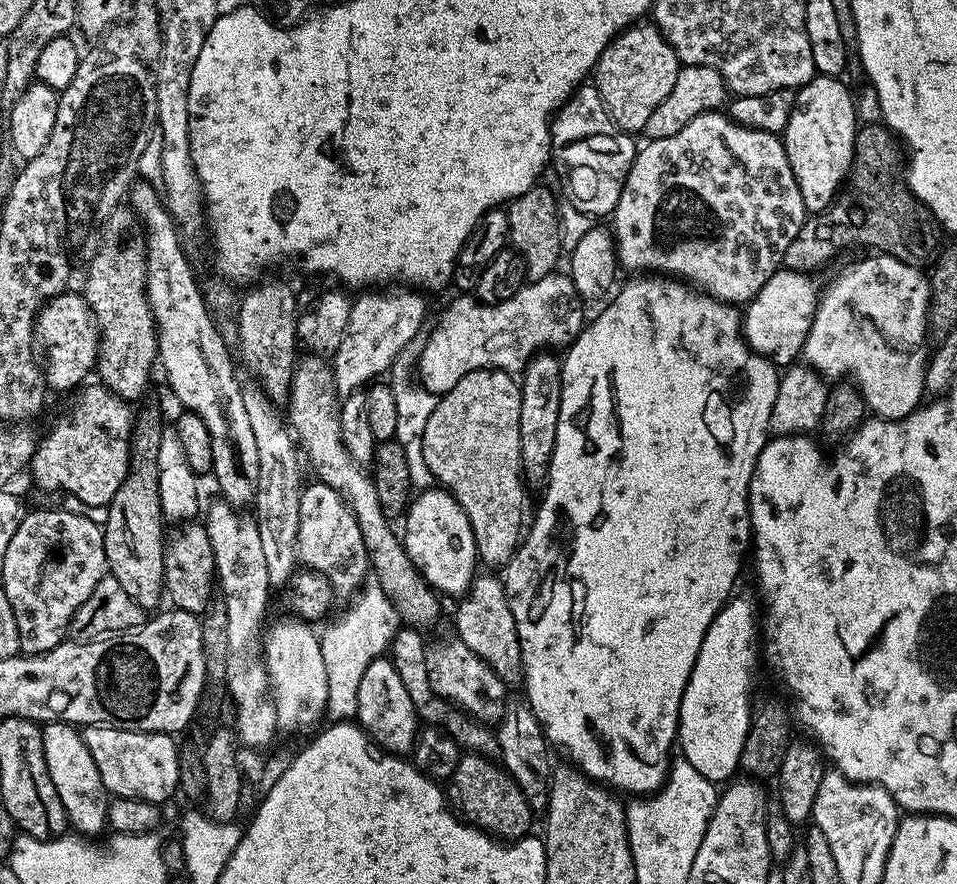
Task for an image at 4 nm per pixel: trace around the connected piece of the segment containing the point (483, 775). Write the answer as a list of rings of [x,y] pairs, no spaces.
[[[481,753],[461,755],[458,766],[454,766],[454,774],[446,782],[446,799],[465,824],[473,824],[505,842],[521,840],[533,831],[534,810],[526,802],[526,794],[522,794],[518,782],[514,782],[503,766]]]

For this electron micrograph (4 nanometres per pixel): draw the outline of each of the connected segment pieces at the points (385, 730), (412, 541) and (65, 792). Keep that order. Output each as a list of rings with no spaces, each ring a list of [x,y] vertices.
[[[381,658],[366,666],[358,686],[355,719],[383,751],[389,754],[411,753],[418,731],[418,717],[414,702],[410,702],[410,694],[406,694],[406,686],[402,678],[398,678],[398,670],[392,665],[391,659]]]
[[[429,486],[423,490],[417,491],[411,497],[411,501],[407,507],[406,515],[403,517],[404,532],[402,528],[402,539],[404,541],[404,549],[406,554],[411,556],[412,564],[423,576],[425,582],[428,583],[437,593],[443,594],[445,597],[459,597],[462,592],[462,584],[460,588],[460,572],[456,569],[456,560],[452,556],[448,556],[448,516],[458,512],[458,505],[455,496],[451,492],[440,486]]]
[[[48,722],[43,725],[43,730],[46,766],[58,790],[58,798],[62,798],[68,823],[77,833],[88,838],[96,838],[92,836],[108,828],[110,793],[104,788],[102,774],[98,774],[94,758],[90,758],[90,750],[86,746],[81,729],[63,722]]]

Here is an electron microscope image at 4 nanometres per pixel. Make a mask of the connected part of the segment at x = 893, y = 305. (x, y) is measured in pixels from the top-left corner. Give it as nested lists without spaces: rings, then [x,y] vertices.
[[[868,254],[865,260],[860,260],[857,264],[852,264],[829,288],[825,287],[820,294],[820,301],[816,307],[816,313],[812,319],[810,326],[810,334],[804,343],[802,353],[803,359],[808,367],[820,373],[821,376],[829,381],[839,381],[841,378],[847,378],[852,381],[860,390],[861,398],[867,404],[867,411],[873,417],[882,420],[901,420],[909,416],[911,412],[915,412],[921,407],[922,401],[925,399],[926,393],[924,390],[924,372],[928,368],[930,359],[930,347],[928,348],[928,340],[930,341],[930,329],[928,326],[928,306],[932,302],[932,286],[927,275],[924,276],[919,267],[915,264],[907,264],[893,256],[885,256],[883,254]]]

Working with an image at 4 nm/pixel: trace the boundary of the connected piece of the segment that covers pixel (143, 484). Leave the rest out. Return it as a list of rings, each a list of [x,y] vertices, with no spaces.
[[[152,408],[139,409],[138,415],[135,417],[132,426],[132,461],[128,463],[128,473],[122,482],[122,486],[118,486],[118,494],[114,494],[114,498],[107,504],[109,517],[106,518],[102,525],[104,529],[104,545],[106,546],[106,562],[108,563],[108,572],[114,578],[118,578],[118,583],[122,585],[122,590],[126,590],[126,594],[130,594],[130,598],[134,598],[134,602],[138,602],[138,606],[145,610],[152,610],[157,607],[160,596],[162,600],[162,593],[164,592],[164,545],[166,543],[166,521],[164,518],[164,511],[162,510],[162,502],[158,494],[158,446],[162,442],[162,434],[166,430],[165,425],[160,425],[160,416]]]

